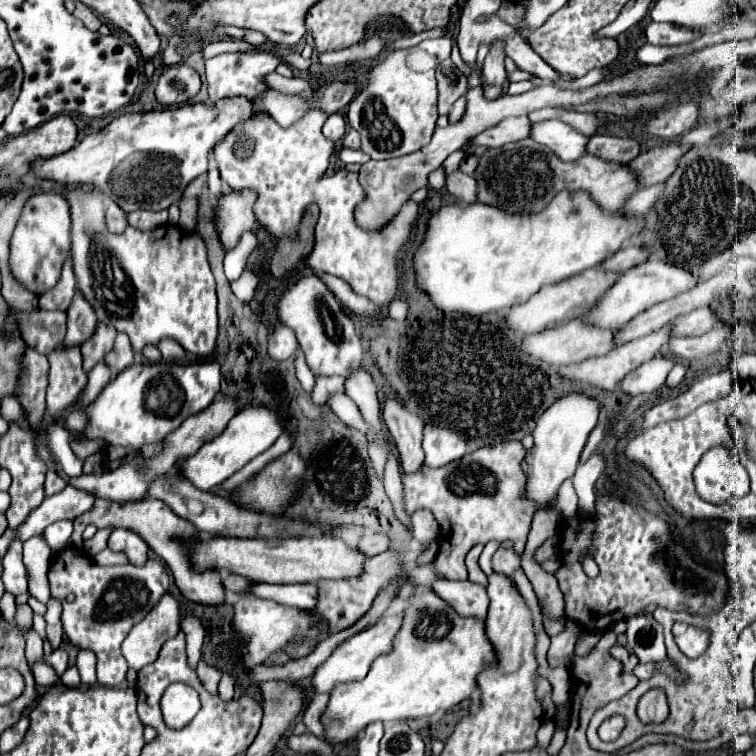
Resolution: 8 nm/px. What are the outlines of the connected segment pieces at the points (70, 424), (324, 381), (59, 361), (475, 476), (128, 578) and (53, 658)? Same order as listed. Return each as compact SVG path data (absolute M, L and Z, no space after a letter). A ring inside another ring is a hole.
M76 410L76 412L68 414L68 418L66 418L66 428L72 430L72 432L80 432L80 430L86 426L86 422L88 422L88 418L86 418L84 410Z
M314 376L316 384L312 390L312 400L316 404L326 404L328 394L344 392L344 378L340 376Z
M58 346L56 350L52 350L52 354L48 354L48 362L50 362L50 372L48 372L48 412L52 416L62 414L68 406L72 406L76 402L76 398L80 396L80 392L86 386L86 372L82 370L82 356L80 356L80 348L78 346Z
M510 440L510 442L500 442L494 446L484 446L468 456L464 456L462 460L456 460L444 468L428 468L422 466L416 474L404 474L402 482L404 482L404 502L406 502L406 512L414 514L420 508L426 508L434 514L436 522L440 524L440 550L436 556L436 572L444 574L444 578L448 580L466 580L468 572L464 566L464 558L470 552L472 546L476 544L486 544L490 540L496 542L513 542L514 551L521 555L526 546L526 536L530 530L530 522L532 516L536 512L536 506L522 500L520 498L520 490L526 484L526 476L520 468L520 462L524 460L526 452L522 448L522 444L518 440Z
M64 548L52 562L48 578L52 596L64 602L64 634L72 644L92 650L98 658L98 684L122 686L126 680L128 664L120 652L120 644L124 642L130 628L156 606L164 592L168 592L166 568L158 560L150 560L142 568L136 568L132 564L96 566L82 550ZM68 596L74 596L74 600L68 602Z
M56 648L56 650L54 650L54 652L52 652L44 662L50 664L50 666L56 670L58 676L62 676L62 672L68 668L68 654L66 654L64 650Z

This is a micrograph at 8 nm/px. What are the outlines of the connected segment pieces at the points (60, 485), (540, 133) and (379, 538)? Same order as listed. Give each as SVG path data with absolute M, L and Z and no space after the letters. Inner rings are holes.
M48 470L48 478L46 478L46 484L44 484L44 488L46 488L46 496L52 496L52 494L64 490L64 486L66 486L66 480L60 478L56 472Z
M544 120L544 122L532 122L532 140L548 146L554 150L564 162L572 162L584 154L588 138L580 132L576 132L572 126L560 122L560 120Z
M382 534L376 536L362 536L360 542L356 544L356 550L364 552L364 556L376 556L384 550L388 550L388 538Z

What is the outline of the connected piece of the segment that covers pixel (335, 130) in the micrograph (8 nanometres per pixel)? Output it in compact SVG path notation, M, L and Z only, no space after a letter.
M330 114L326 124L324 124L324 136L338 142L346 134L346 120L342 114Z

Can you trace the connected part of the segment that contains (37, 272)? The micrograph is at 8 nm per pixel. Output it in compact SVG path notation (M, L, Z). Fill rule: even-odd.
M42 192L28 198L10 244L10 268L12 274L36 294L42 294L56 286L62 270L62 262L70 250L70 206L60 192Z

